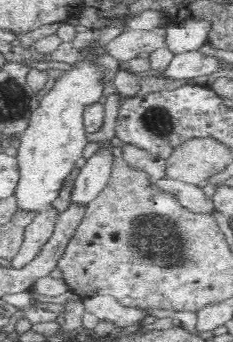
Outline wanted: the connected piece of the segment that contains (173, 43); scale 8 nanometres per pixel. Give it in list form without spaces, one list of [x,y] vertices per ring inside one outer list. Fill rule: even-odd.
[[[188,19],[182,23],[168,24],[162,29],[164,46],[171,54],[181,51],[201,50],[206,37],[208,24],[203,20]]]

